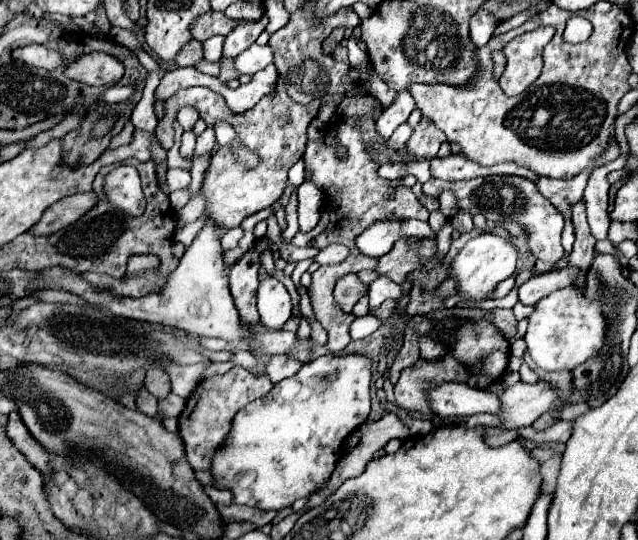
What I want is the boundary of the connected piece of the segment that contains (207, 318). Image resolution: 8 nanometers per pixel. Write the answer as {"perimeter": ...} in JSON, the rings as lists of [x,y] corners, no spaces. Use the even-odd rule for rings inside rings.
{"perimeter":[[[203,215],[203,229],[197,233],[193,243],[185,249],[179,267],[169,275],[167,285],[159,293],[151,293],[139,299],[131,297],[111,297],[111,293],[103,289],[91,287],[79,273],[71,269],[41,269],[37,271],[35,285],[43,289],[63,289],[69,293],[79,295],[87,303],[93,303],[101,309],[111,311],[113,315],[119,317],[133,317],[133,319],[143,319],[149,323],[159,323],[175,329],[183,329],[191,335],[203,335],[203,337],[219,337],[229,343],[243,343],[245,337],[249,335],[247,329],[241,327],[239,323],[239,313],[235,309],[229,281],[227,281],[227,265],[225,265],[225,249],[221,247],[221,235],[223,227],[217,225],[211,217]]]}

